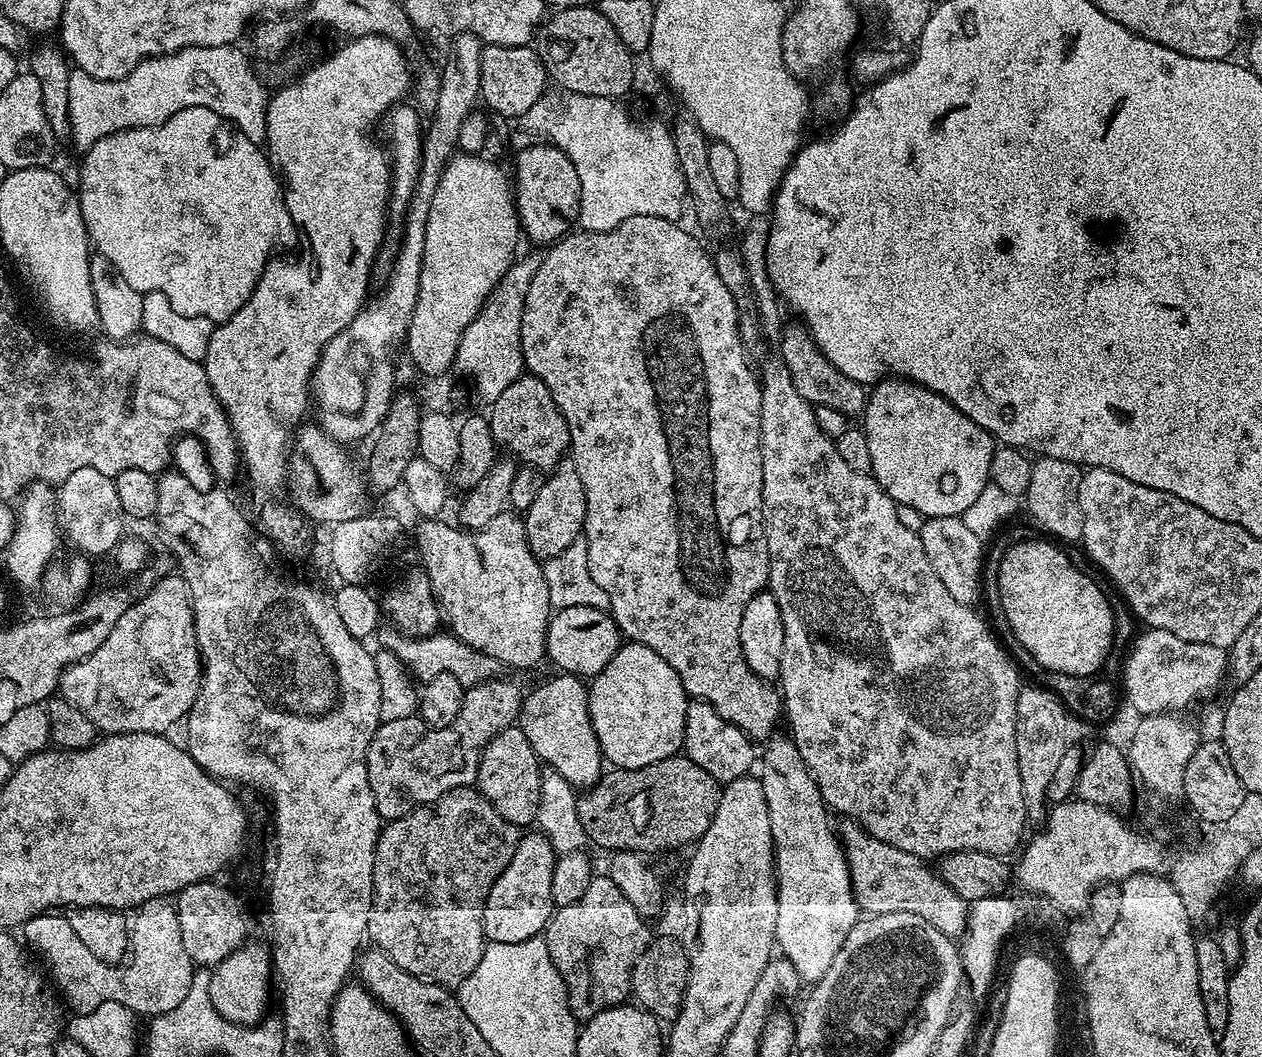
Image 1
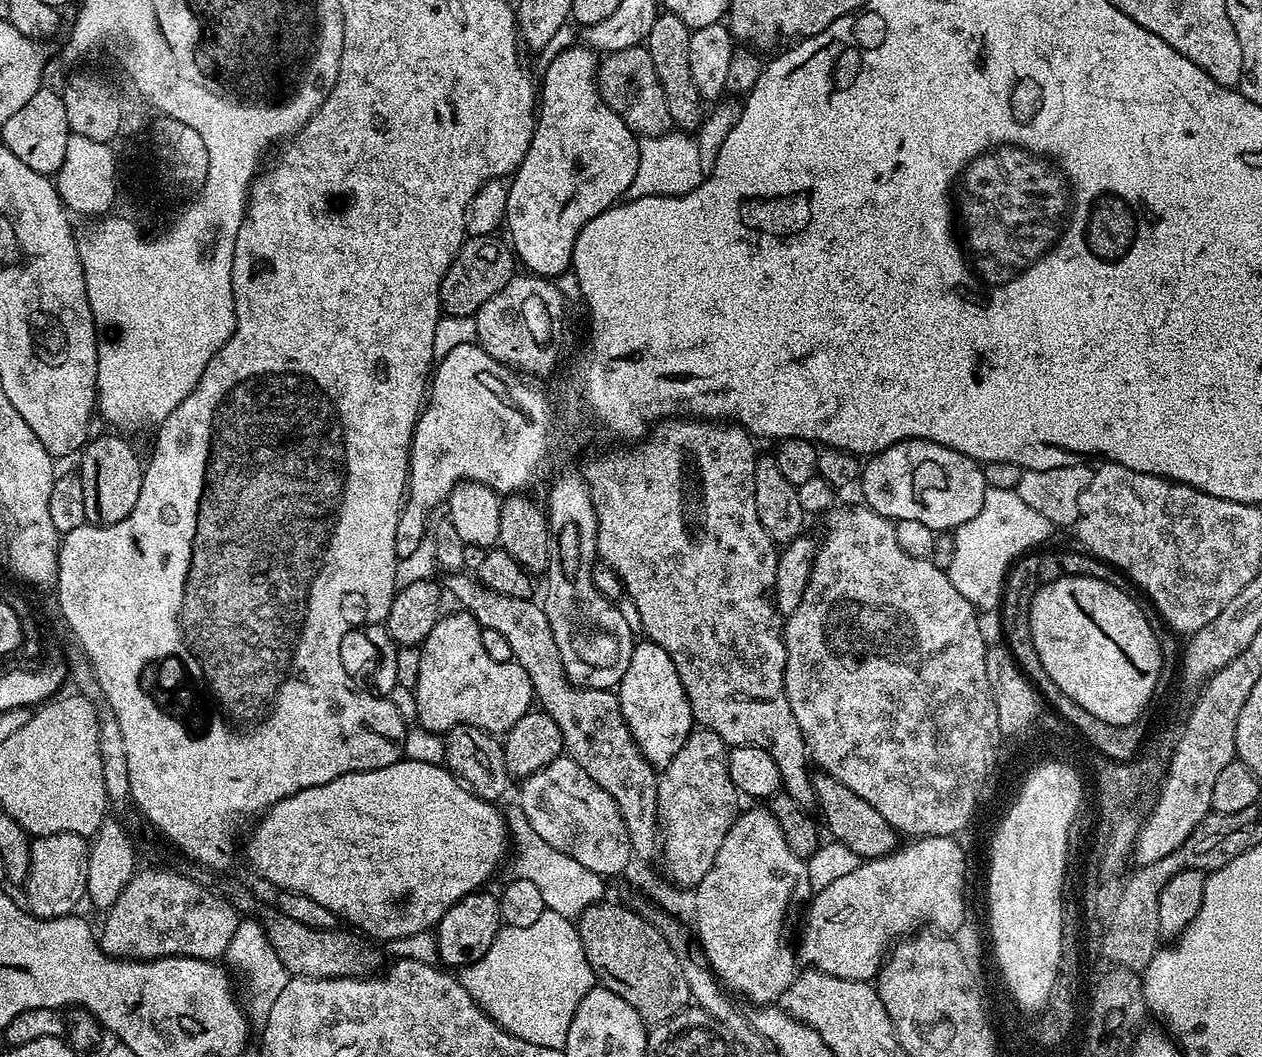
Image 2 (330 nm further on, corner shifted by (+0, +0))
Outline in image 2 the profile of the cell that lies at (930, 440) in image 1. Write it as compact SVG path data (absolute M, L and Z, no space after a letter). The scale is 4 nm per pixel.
M903 440L863 465L858 489L864 495L863 503L893 522L909 520L936 532L954 530L978 510L989 486L984 481L983 467L958 450L950 450L929 440Z

